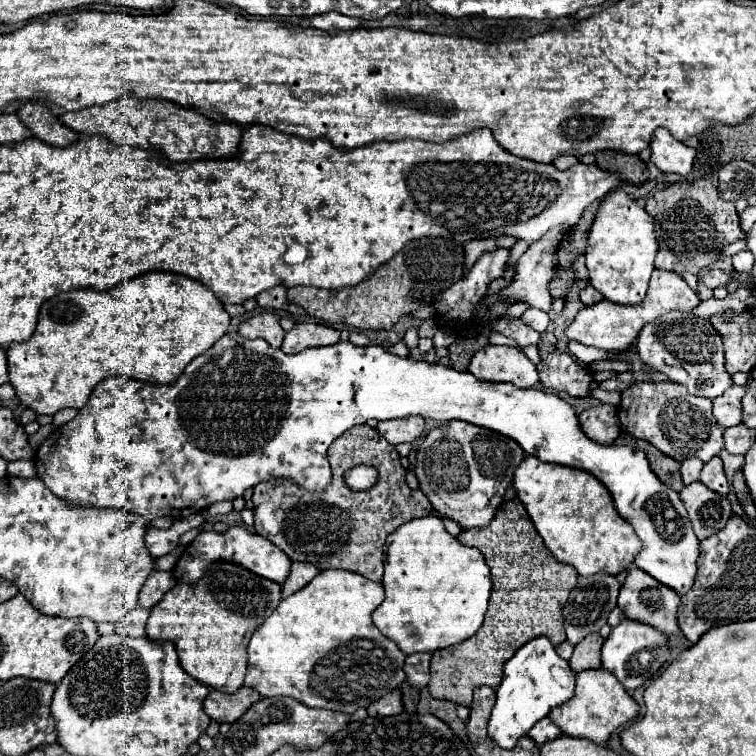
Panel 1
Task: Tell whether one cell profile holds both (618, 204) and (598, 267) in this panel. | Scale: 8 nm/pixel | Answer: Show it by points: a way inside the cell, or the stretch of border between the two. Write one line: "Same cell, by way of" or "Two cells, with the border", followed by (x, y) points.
Same cell, by way of (602, 270)

